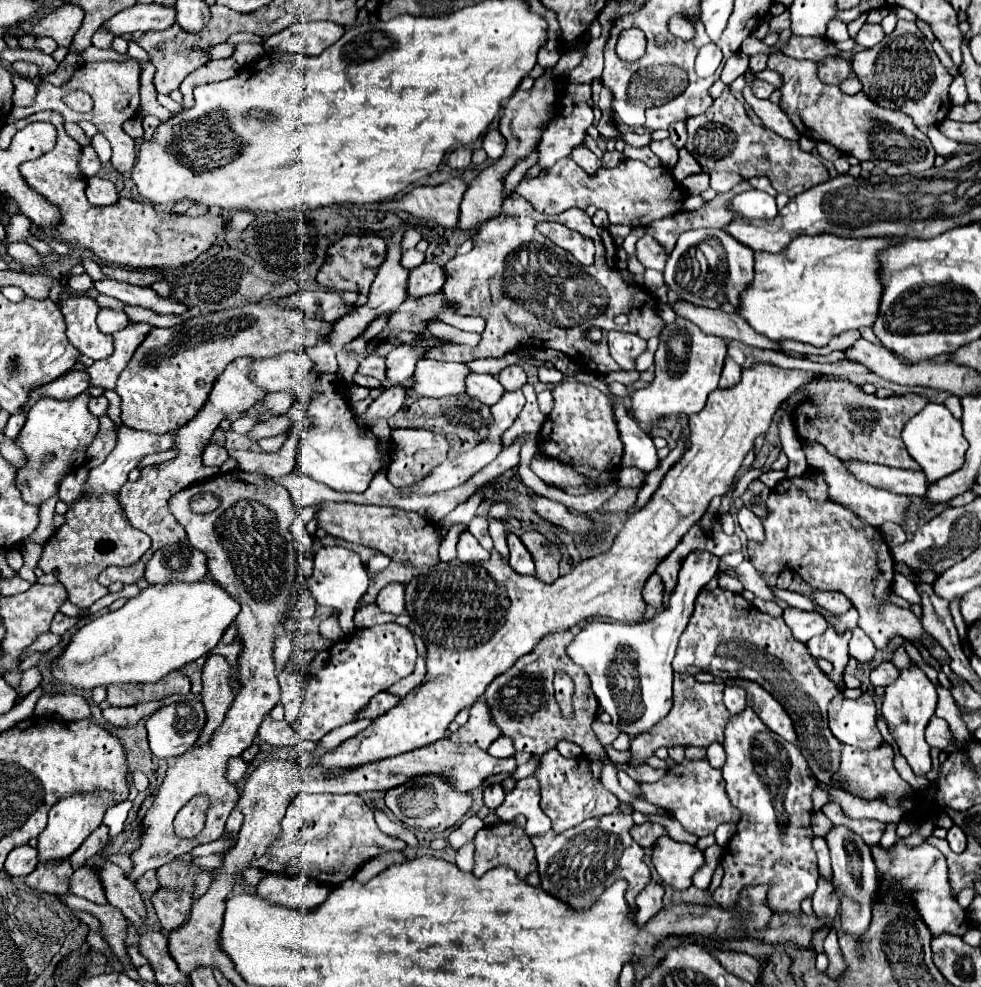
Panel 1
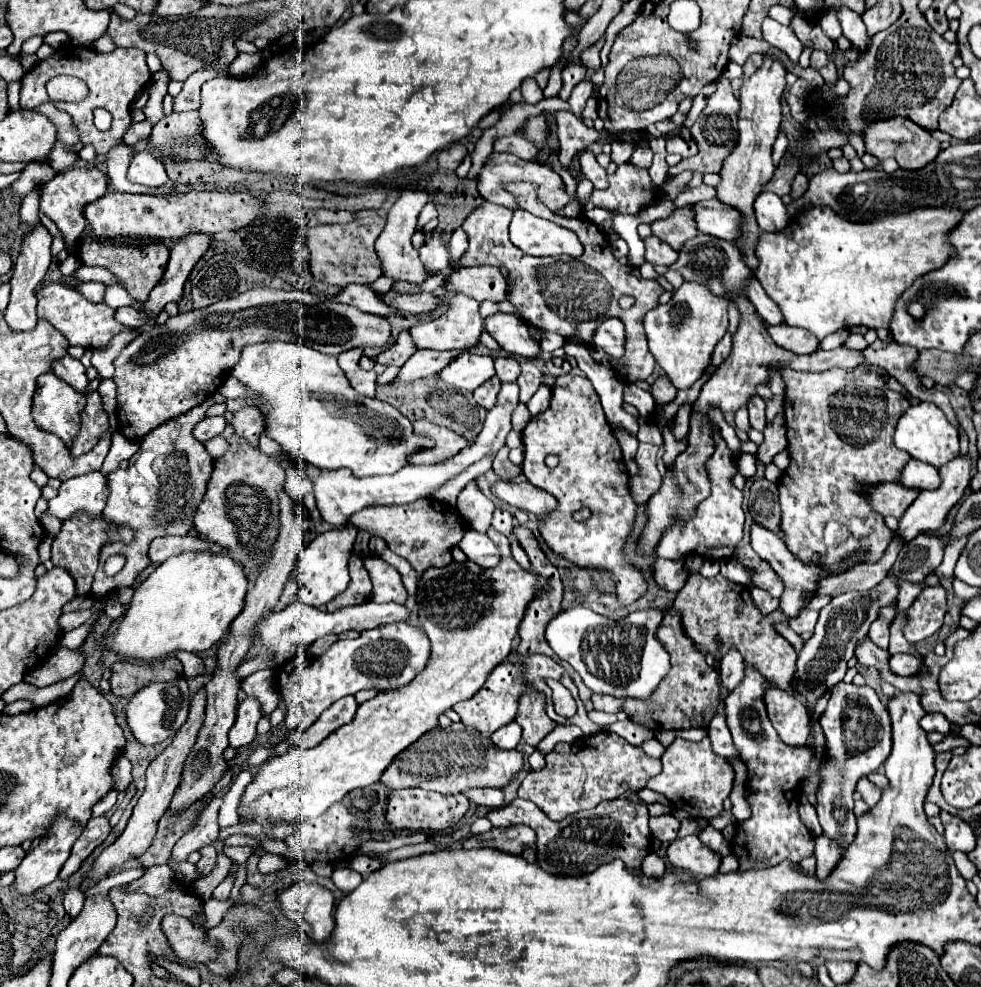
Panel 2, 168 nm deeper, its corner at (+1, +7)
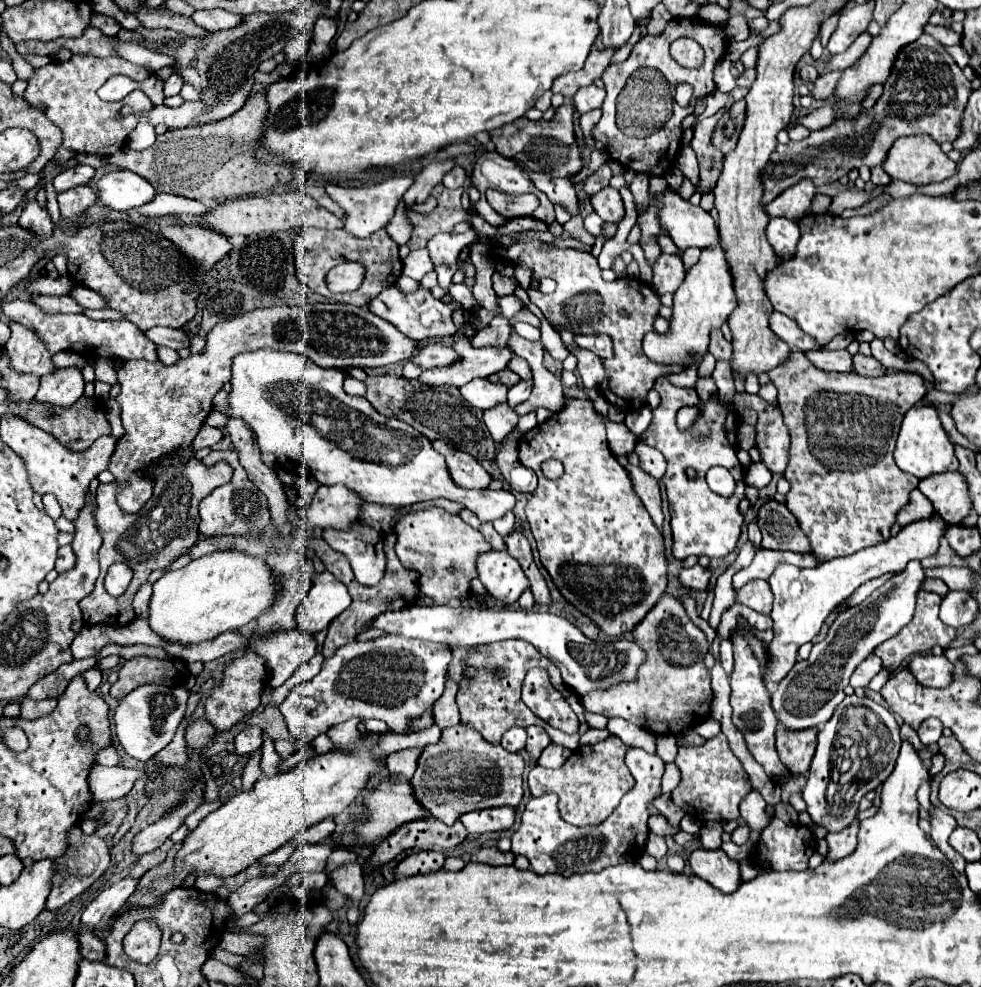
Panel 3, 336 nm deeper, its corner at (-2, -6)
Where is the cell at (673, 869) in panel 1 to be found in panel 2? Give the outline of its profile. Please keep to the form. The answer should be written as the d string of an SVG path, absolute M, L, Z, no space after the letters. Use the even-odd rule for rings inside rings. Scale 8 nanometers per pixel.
M697 835L673 841L667 849L667 857L675 867L691 871L695 877L711 877L721 865L721 855L703 845Z

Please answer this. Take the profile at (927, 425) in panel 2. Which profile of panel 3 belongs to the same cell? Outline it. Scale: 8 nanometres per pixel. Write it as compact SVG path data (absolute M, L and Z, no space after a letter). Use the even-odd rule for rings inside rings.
M914 406L906 412L900 434L898 434L894 458L896 458L896 464L898 464L900 470L904 470L908 474L914 474L916 478L926 478L926 476L936 474L936 472L958 470L958 462L956 462L956 456L954 456L954 446L950 444L934 406L922 406L922 408Z

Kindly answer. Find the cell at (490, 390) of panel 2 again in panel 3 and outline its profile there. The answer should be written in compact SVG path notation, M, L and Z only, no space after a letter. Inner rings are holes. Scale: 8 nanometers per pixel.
M498 404L494 408L488 408L484 410L484 424L486 428L490 430L494 442L500 442L504 440L512 430L514 426L518 424L518 414L508 408L506 404Z

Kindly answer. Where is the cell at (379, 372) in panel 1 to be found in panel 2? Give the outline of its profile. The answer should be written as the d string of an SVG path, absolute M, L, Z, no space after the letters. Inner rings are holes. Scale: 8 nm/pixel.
M403 331L403 333L397 337L397 343L395 343L393 347L389 347L387 351L379 353L379 355L375 357L375 361L381 363L381 365L385 365L385 367L389 367L389 365L401 367L415 351L417 351L417 345L413 345L413 339L409 337L409 333Z

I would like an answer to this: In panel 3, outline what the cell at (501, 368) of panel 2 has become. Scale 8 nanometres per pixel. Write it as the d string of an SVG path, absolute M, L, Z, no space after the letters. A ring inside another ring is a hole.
M506 368L506 370L500 370L500 372L492 374L492 376L490 376L490 380L492 380L492 382L502 382L504 386L508 386L508 388L510 388L510 386L514 386L516 382L520 382L520 376Z

